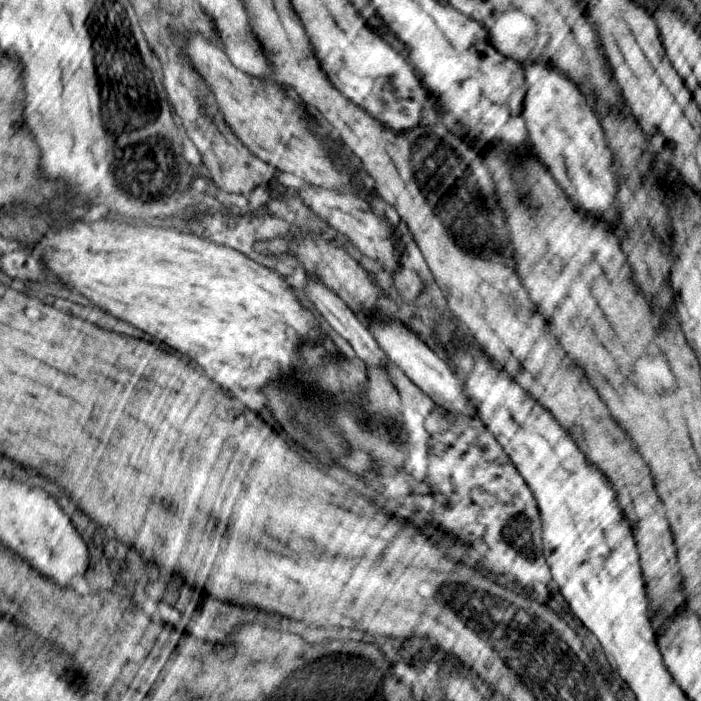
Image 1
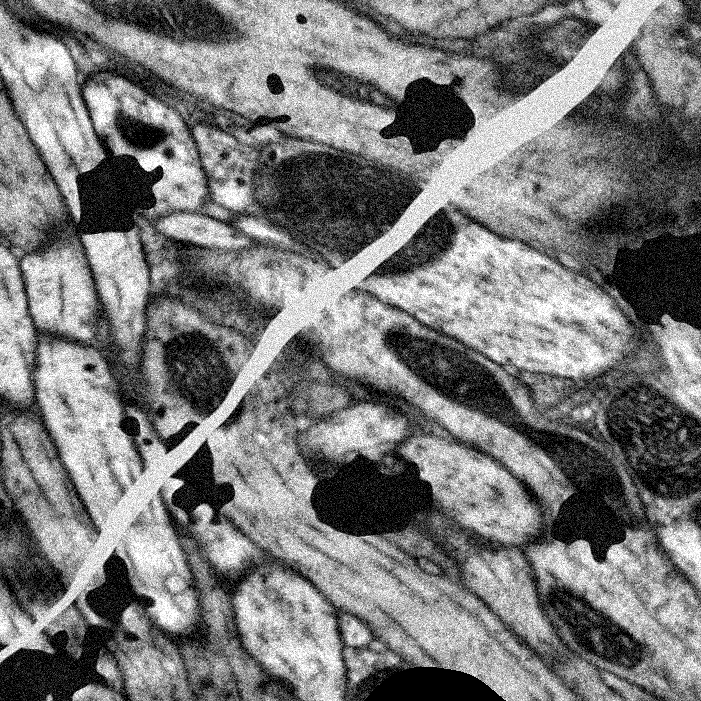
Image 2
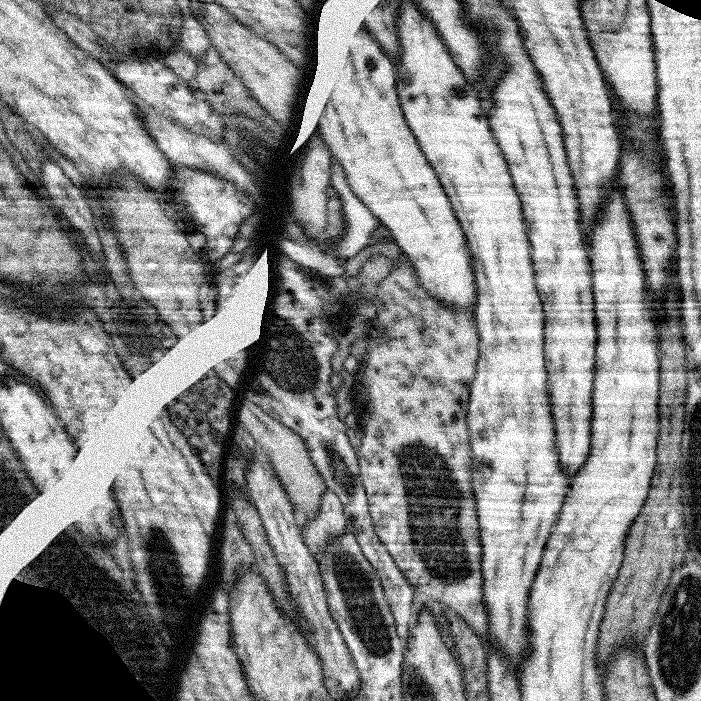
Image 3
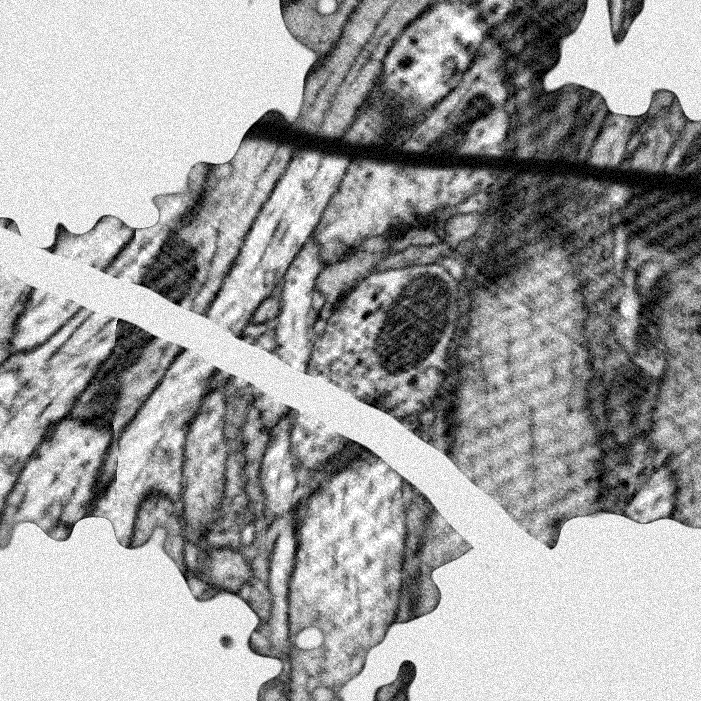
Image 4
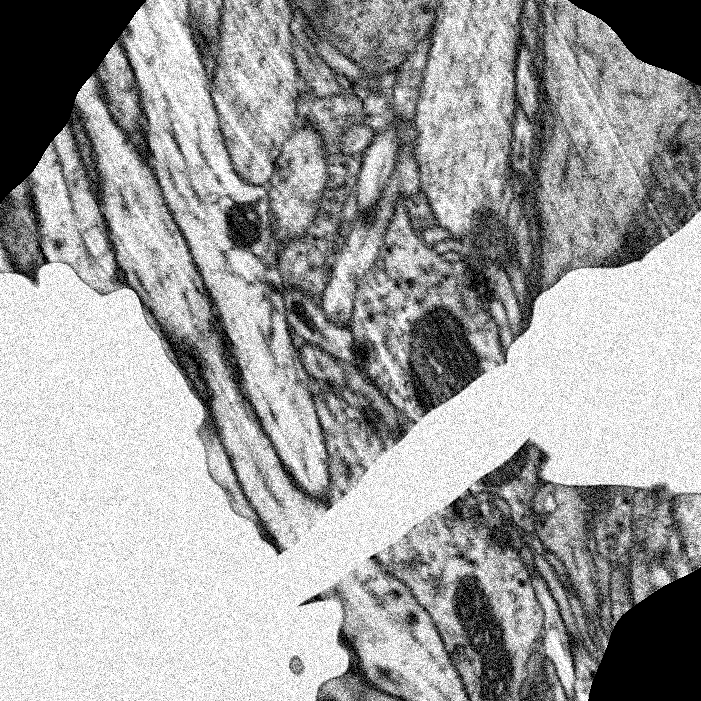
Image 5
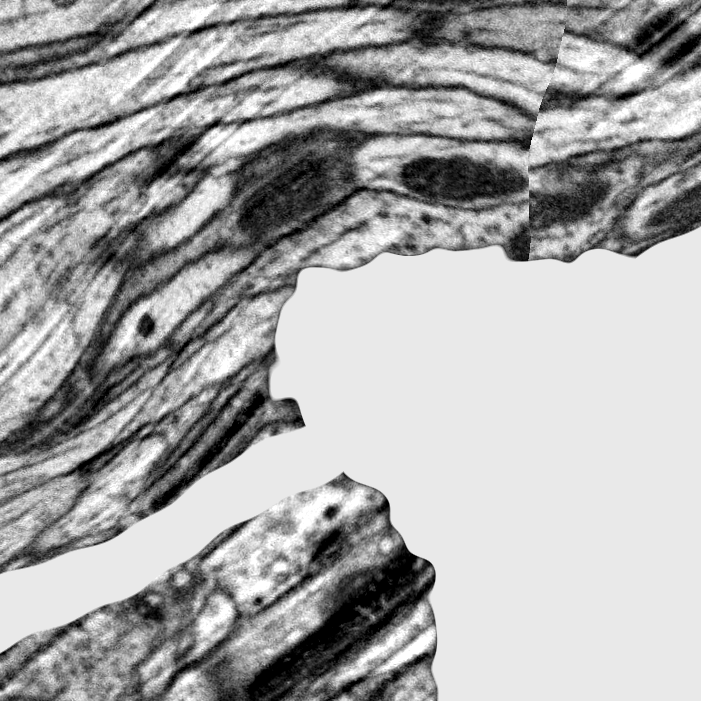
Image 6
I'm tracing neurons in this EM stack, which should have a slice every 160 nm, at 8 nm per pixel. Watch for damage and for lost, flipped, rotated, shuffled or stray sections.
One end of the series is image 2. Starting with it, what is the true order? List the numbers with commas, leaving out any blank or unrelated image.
2, 1, 4, 5, 3, 6

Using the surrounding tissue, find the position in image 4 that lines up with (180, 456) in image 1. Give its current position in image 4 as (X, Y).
(519, 431)

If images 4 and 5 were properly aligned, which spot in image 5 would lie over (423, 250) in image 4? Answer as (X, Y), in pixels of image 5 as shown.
(483, 498)

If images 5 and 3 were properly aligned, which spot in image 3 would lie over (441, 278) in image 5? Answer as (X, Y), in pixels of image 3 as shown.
(233, 265)

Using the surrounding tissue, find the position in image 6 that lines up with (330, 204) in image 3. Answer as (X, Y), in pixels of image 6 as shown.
(225, 334)

